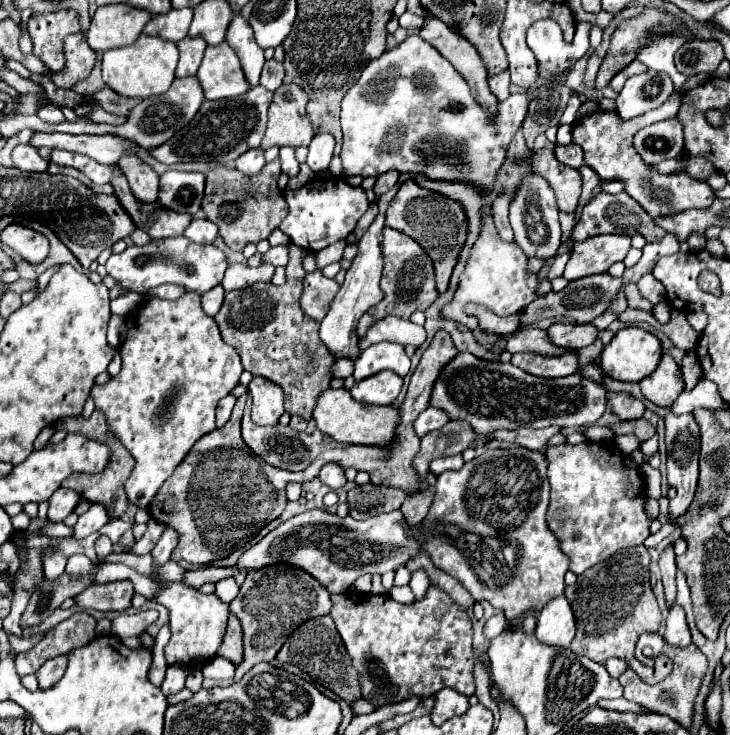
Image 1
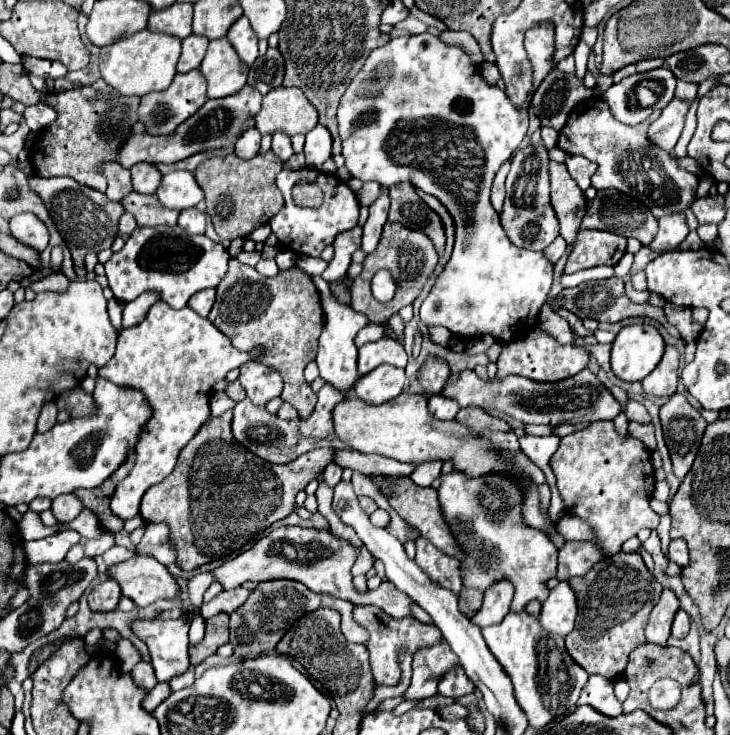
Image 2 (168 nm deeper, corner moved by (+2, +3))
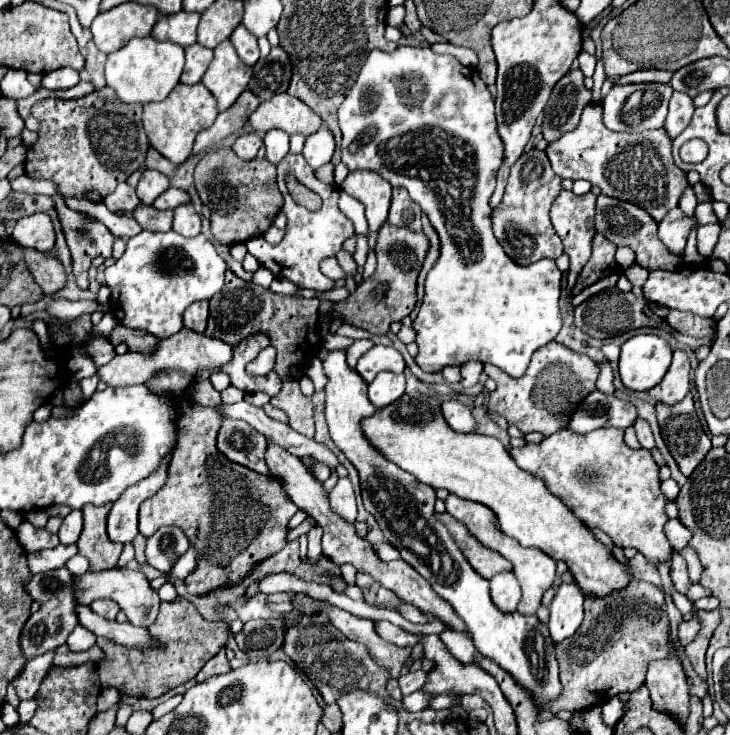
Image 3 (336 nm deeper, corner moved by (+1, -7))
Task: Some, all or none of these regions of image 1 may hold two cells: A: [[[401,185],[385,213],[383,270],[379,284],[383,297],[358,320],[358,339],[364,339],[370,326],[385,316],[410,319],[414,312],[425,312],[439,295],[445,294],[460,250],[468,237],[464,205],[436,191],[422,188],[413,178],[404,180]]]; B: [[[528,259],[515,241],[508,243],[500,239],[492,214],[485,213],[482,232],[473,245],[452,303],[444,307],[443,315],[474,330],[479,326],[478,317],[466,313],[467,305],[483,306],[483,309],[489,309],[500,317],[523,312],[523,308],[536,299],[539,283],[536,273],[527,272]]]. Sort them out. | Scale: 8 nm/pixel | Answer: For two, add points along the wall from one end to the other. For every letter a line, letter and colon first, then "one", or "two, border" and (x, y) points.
A: two, border (385, 227), (397, 229), (411, 237), (427, 254), (433, 267), (434, 285), (438, 295)
B: one

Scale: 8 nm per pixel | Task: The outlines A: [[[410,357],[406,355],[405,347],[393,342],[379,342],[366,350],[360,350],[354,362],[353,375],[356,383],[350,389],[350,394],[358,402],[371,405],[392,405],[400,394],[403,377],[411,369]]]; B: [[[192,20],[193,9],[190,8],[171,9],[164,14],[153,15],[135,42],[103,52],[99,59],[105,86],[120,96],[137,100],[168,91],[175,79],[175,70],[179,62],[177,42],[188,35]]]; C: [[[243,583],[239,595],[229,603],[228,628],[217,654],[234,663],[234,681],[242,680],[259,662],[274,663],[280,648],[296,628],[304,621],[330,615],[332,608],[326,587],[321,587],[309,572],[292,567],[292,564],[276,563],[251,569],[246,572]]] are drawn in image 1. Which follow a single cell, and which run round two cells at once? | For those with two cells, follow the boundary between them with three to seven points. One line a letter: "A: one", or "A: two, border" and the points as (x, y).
A: two, border (402, 377), (389, 369), (382, 369), (356, 381)
B: two, border (143, 33), (163, 37), (176, 43)
C: two, border (229, 613), (231, 612), (239, 621), (242, 632), (243, 656), (236, 667)

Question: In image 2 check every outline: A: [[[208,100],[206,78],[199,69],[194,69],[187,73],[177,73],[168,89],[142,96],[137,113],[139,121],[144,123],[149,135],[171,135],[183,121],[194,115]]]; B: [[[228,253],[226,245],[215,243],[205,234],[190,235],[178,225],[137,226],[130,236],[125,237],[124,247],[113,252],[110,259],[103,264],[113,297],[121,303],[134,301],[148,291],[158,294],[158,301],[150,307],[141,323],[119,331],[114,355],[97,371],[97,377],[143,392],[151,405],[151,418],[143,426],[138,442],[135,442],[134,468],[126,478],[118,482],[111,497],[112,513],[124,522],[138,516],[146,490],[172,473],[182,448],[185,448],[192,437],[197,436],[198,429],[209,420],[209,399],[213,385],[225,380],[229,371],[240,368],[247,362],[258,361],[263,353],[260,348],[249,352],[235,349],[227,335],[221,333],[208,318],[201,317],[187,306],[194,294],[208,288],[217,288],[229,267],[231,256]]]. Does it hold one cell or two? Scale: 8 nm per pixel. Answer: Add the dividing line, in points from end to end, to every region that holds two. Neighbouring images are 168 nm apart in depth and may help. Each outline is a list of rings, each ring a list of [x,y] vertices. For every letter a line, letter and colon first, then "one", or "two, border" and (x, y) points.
A: one
B: two, border (158, 300), (163, 300), (177, 309), (186, 306)

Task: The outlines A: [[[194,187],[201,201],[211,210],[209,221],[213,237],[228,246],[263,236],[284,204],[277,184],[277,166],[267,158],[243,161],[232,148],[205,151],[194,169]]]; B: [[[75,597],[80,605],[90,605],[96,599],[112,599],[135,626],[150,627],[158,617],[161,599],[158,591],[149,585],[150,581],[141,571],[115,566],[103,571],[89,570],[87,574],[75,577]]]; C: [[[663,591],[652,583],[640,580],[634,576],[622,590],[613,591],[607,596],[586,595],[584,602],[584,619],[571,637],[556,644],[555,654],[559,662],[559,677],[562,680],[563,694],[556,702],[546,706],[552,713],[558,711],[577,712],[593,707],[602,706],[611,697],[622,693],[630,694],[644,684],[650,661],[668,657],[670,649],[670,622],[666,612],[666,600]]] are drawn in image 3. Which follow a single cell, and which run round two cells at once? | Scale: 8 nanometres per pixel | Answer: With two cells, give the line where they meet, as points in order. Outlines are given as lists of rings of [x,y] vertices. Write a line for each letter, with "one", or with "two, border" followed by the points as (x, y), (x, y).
A: one
B: one
C: one

